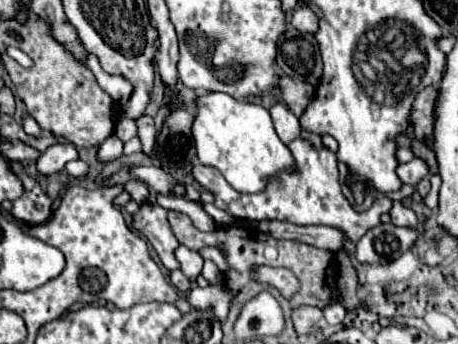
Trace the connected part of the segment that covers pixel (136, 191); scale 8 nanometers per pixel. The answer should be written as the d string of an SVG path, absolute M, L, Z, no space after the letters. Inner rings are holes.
M130 179L130 181L124 185L124 189L130 193L130 197L132 197L138 205L142 205L142 203L148 201L150 189L148 189L148 185L142 183L142 181L138 181L138 179Z

